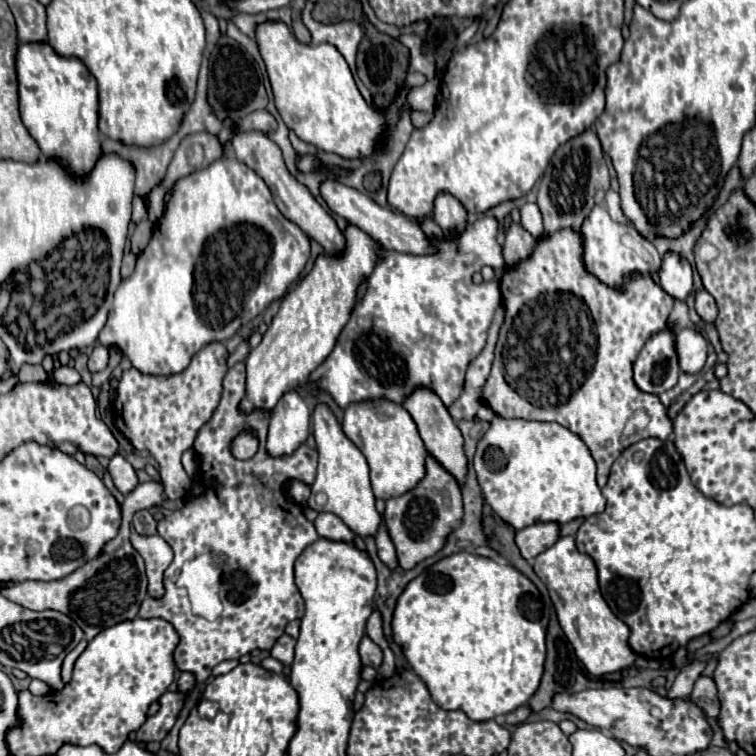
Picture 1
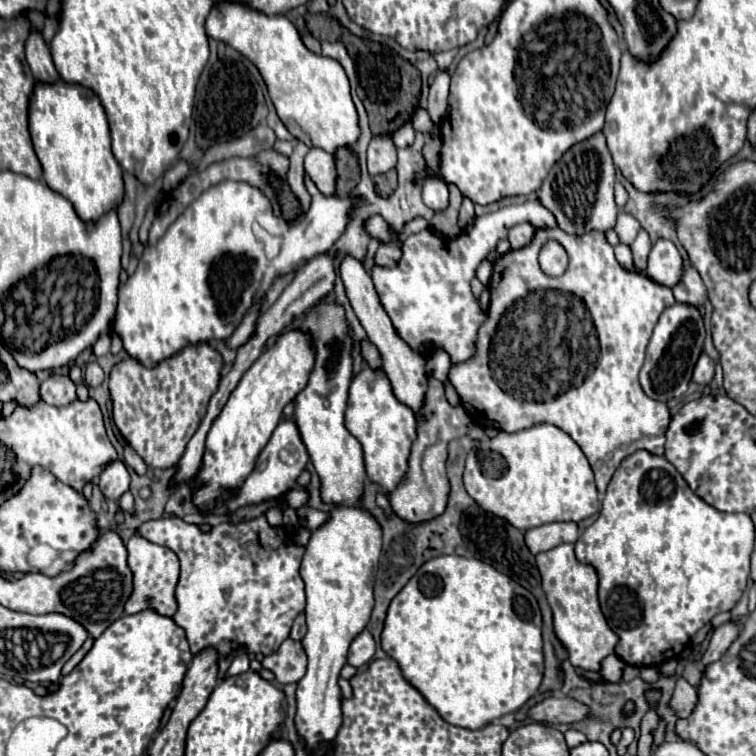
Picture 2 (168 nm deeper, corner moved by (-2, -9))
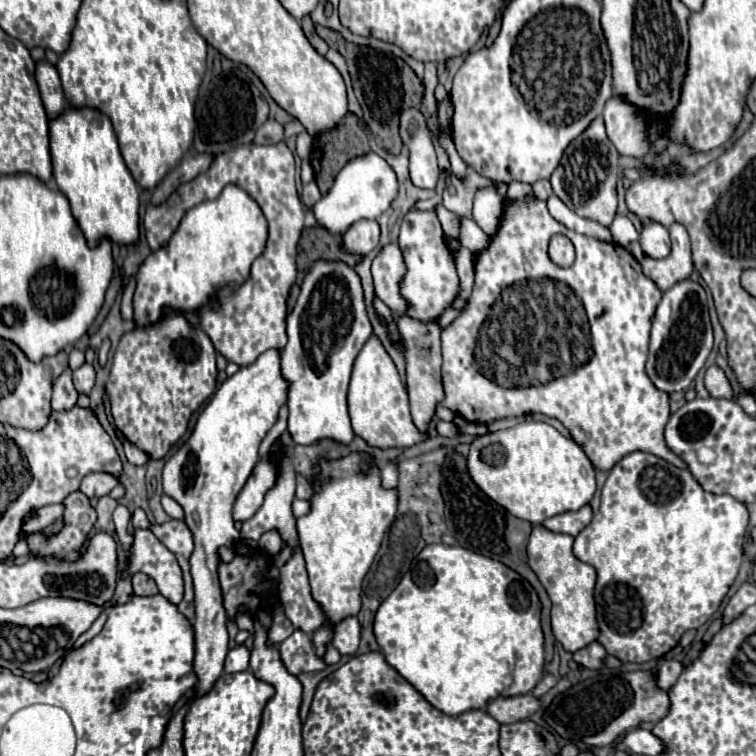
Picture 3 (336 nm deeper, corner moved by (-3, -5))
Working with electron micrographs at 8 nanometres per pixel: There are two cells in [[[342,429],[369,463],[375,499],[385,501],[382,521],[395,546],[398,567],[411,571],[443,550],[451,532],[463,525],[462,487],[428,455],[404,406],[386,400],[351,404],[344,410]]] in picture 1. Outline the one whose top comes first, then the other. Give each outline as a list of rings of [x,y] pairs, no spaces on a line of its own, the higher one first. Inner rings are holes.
[[[386,400],[351,404],[344,410],[342,429],[369,463],[375,499],[386,501],[403,496],[425,477],[427,449],[404,406]]]
[[[428,455],[423,480],[403,496],[387,499],[384,504],[382,521],[395,546],[398,567],[403,571],[411,571],[443,550],[451,532],[463,525],[464,514],[462,487]]]

